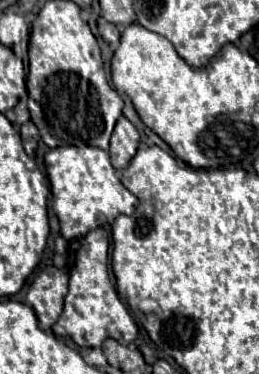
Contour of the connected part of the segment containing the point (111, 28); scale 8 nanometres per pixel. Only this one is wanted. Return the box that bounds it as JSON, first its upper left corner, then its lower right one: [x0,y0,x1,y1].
[98,19,120,43]

